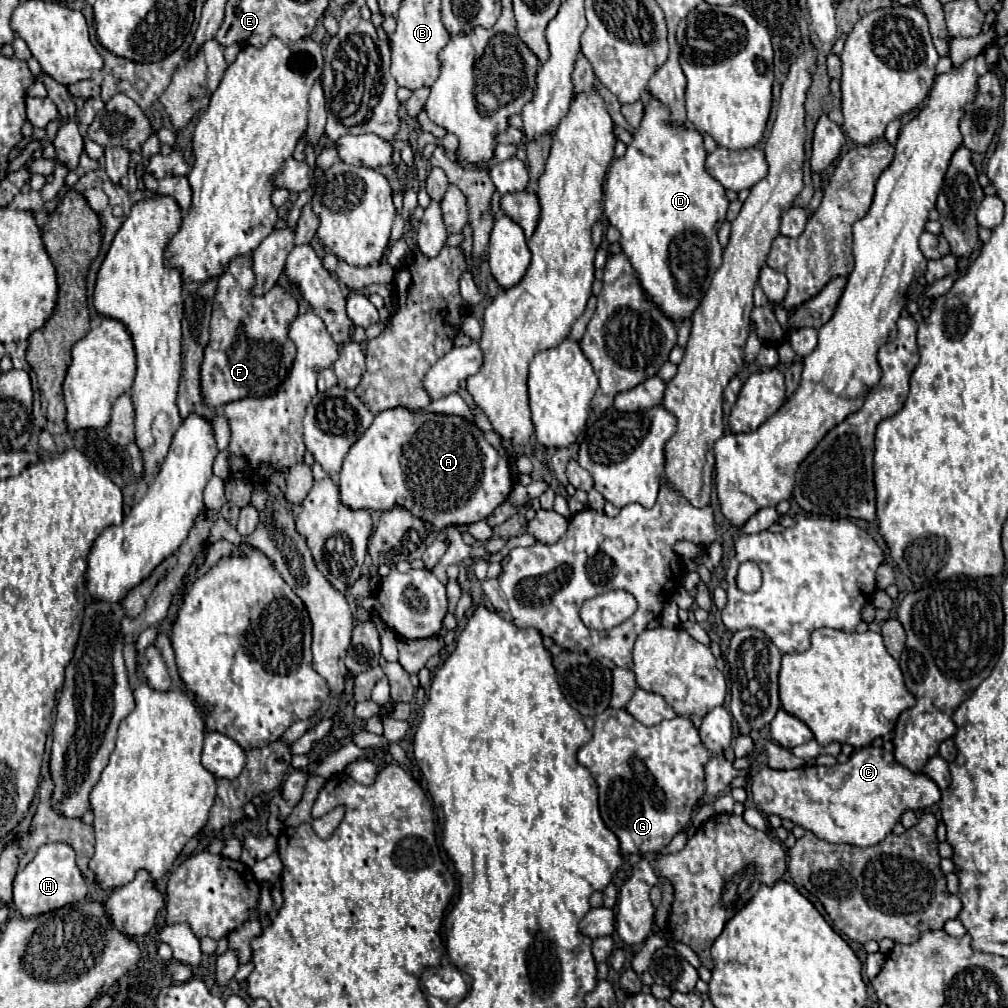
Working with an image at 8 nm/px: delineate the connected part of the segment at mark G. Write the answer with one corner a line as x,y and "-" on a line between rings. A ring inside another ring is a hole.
607,708
605,712
595,716
593,738
587,742
577,760
585,766
599,786
599,808
605,826
619,838
621,852
627,854
647,854
661,852
675,834
687,828
693,806
705,794
705,772
703,766
709,760
711,752
701,744
699,730
685,716
677,716
673,720
665,720
657,726
643,726
635,720
627,710

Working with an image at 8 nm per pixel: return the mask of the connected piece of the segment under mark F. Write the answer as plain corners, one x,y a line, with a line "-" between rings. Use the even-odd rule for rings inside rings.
237,256
217,280
217,296
211,314
211,342
201,366
201,390
209,406
223,408
227,402
249,396
271,396
289,376
295,344
287,332
297,318
297,298
275,284
265,296
255,296
251,258

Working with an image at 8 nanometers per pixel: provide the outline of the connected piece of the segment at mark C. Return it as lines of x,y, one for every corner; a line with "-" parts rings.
865,746
851,754
849,762
835,764
831,768
827,766
803,766
795,770
773,770
769,766
757,770
751,776
751,792
753,802
757,808
769,816
777,814
779,818
789,818
795,824
803,826
805,830
811,830
817,838
831,842
831,844
853,844
853,846
873,846
879,844
891,830
895,828
897,820
905,810
925,810
939,802
941,792
937,788
937,800
935,800
935,782
929,780
929,776
915,774
909,768
901,766
895,756
883,748

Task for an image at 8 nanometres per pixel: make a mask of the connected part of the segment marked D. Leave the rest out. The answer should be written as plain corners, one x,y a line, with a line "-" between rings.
651,98
625,156
613,160
607,172
603,206
607,220
621,234
621,250
629,258
643,292
661,308
661,312
665,312
665,316
669,316
669,320
677,324
693,314
711,284
713,272
721,266
723,248
717,240
717,232
725,222
729,200
725,198
725,188
705,172
707,152
703,150
703,136
693,128
667,124
667,116
667,106

